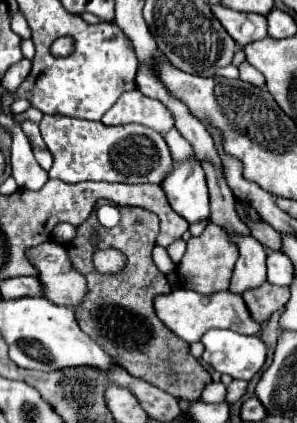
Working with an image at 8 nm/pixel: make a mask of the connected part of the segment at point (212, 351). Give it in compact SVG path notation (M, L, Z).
M209 330L201 342L205 344L203 362L231 378L251 380L263 368L267 358L267 346L259 336Z

